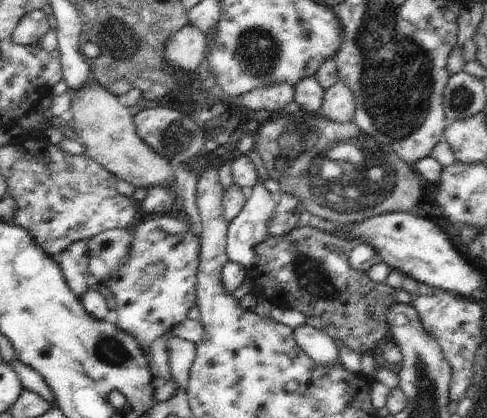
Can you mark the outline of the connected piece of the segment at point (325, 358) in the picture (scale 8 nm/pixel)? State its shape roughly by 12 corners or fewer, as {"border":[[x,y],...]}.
{"border":[[311,326],[293,330],[293,340],[317,366],[341,366],[339,348]]}

